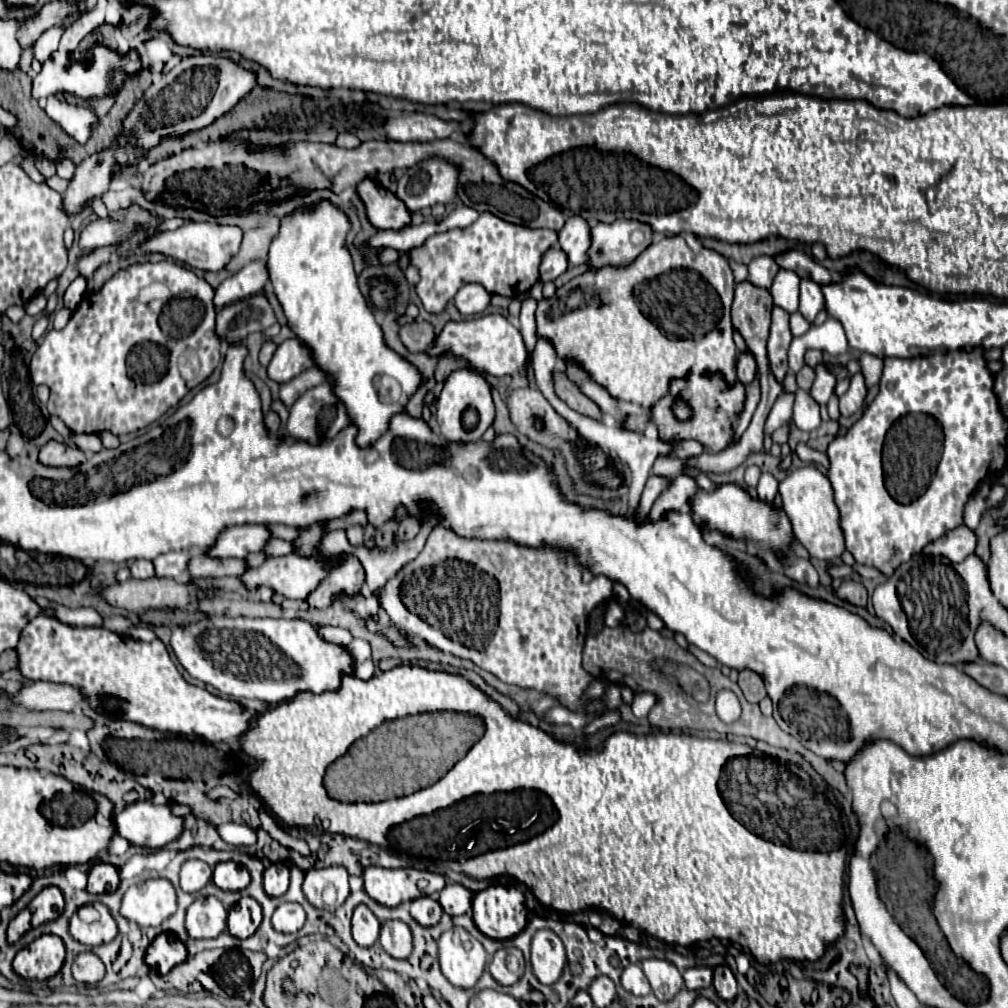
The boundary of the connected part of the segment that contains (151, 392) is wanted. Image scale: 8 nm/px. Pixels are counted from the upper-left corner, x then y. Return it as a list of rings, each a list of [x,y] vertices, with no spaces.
[[[172,261],[136,263],[120,269],[100,291],[84,295],[68,325],[60,331],[50,329],[32,357],[32,381],[50,387],[50,415],[58,415],[74,433],[110,431],[114,435],[134,433],[162,417],[192,387],[200,385],[220,361],[222,339],[216,333],[216,307],[212,299],[214,287],[192,269]]]

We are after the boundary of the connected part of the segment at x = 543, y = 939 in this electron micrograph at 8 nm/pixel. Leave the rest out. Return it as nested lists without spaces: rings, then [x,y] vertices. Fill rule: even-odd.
[[[542,929],[532,937],[532,971],[544,985],[552,985],[560,979],[566,965],[566,951],[558,935],[550,929]]]

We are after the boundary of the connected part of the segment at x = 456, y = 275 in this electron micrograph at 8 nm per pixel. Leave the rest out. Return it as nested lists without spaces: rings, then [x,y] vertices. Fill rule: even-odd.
[[[484,211],[476,223],[464,229],[452,229],[426,239],[418,249],[412,249],[412,265],[420,269],[418,297],[426,311],[442,311],[444,305],[468,283],[482,285],[488,293],[520,295],[538,281],[538,263],[548,247],[556,241],[550,229],[532,229],[526,225],[512,225],[490,211]]]

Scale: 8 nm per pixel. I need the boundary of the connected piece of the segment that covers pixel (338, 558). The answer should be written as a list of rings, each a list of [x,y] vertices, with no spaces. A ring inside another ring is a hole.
[[[314,553],[314,555],[288,555],[288,557],[270,557],[260,569],[250,567],[244,575],[242,581],[246,583],[248,589],[268,585],[276,593],[286,595],[288,599],[308,599],[310,593],[318,589],[318,585],[330,575],[330,571],[338,565],[342,565],[344,559],[342,555],[328,555],[328,553]]]

